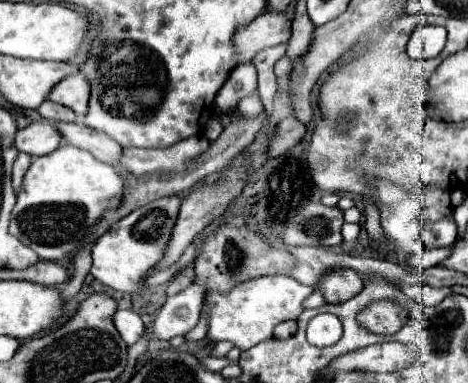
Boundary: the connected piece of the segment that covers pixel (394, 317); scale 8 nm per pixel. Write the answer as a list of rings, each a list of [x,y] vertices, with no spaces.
[[[377,300],[357,314],[357,322],[373,334],[395,334],[407,322],[407,312],[405,306],[393,300]]]

